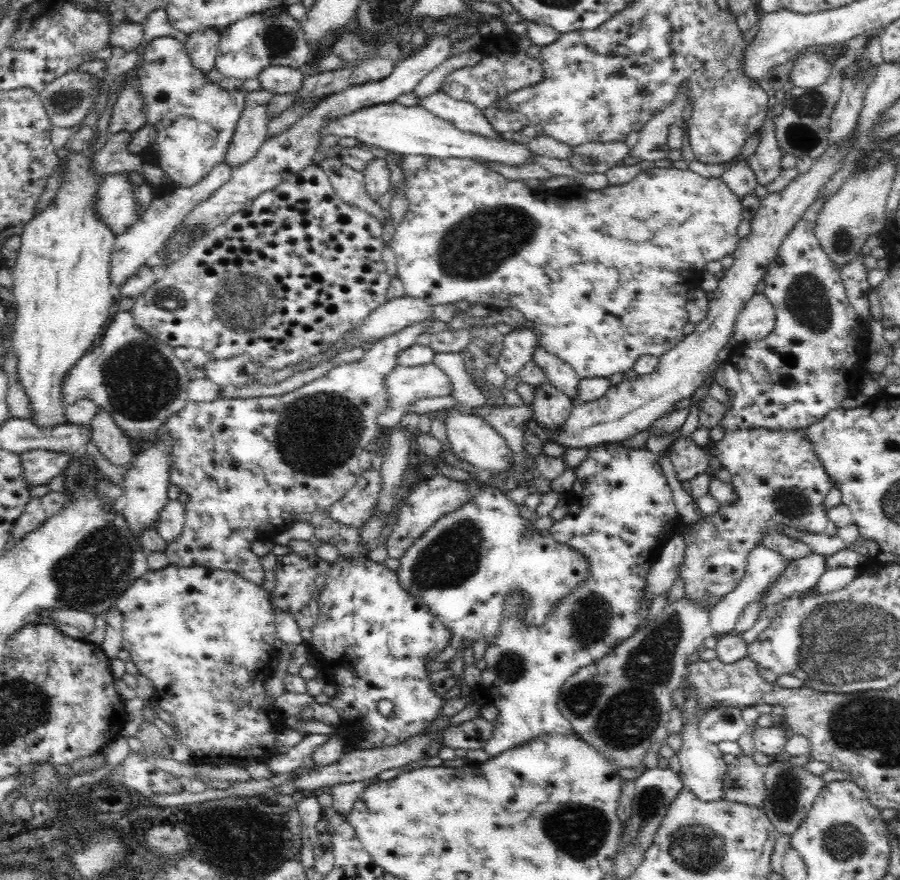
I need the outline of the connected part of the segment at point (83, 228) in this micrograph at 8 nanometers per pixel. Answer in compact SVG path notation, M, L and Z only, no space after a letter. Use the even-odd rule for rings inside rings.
M70 152L68 154L68 169L64 172L64 182L58 190L58 195L54 198L54 202L50 204L42 214L34 217L30 220L27 226L24 226L22 233L20 234L20 248L18 248L18 256L16 256L16 264L10 267L13 278L13 292L14 302L16 308L15 323L13 325L13 333L11 336L12 346L16 353L16 360L18 360L17 366L17 381L19 382L24 394L29 398L30 405L30 416L26 419L40 427L40 429L49 429L55 426L62 426L67 422L65 415L65 403L63 402L63 396L61 395L62 383L64 382L65 376L70 374L70 370L78 364L78 360L88 352L88 349L92 349L94 344L100 337L102 332L102 326L106 324L108 316L110 314L110 306L113 303L114 289L113 282L110 278L111 271L111 256L114 250L114 234L97 218L95 210L92 209L94 204L94 198L96 198L96 190L98 190L98 180L96 179L96 173L90 174L91 156L86 154L78 154L78 152Z

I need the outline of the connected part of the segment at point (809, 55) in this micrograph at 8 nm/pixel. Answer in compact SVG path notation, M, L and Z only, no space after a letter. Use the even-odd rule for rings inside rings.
M806 52L795 62L790 79L794 87L816 88L826 82L832 72L832 63L820 52Z

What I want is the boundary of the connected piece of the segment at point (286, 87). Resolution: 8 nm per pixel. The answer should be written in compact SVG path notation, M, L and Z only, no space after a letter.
M264 66L257 78L263 90L278 95L290 94L301 89L303 71L288 66Z

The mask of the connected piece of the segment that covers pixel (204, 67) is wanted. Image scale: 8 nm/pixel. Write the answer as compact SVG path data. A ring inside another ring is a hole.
M206 26L204 30L194 30L185 36L184 45L187 47L193 65L202 73L209 73L215 66L221 31L215 26Z

